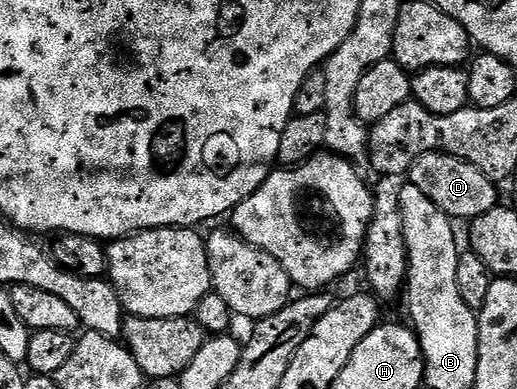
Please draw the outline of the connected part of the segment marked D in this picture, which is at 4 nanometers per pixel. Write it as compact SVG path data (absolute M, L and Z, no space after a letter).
M422 150L415 156L418 157L410 164L409 183L415 184L454 222L469 222L480 214L488 214L488 210L499 207L499 185L472 162L441 150Z

